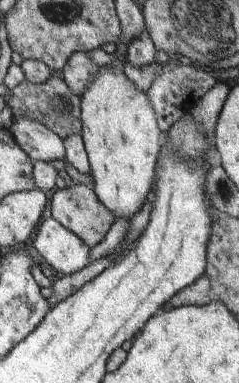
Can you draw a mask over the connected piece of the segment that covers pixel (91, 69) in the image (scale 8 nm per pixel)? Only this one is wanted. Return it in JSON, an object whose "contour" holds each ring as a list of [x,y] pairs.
{"contour":[[[75,52],[61,71],[62,78],[67,82],[75,95],[82,96],[87,82],[96,74],[96,63],[85,52]]]}

